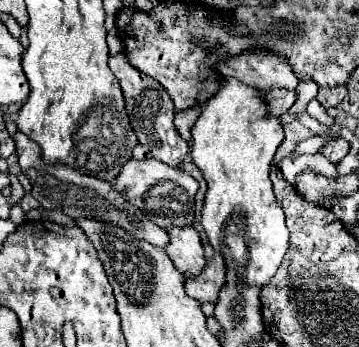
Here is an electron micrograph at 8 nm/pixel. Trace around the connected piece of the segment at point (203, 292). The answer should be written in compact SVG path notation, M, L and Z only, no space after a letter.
M206 244L204 250L206 250L208 266L204 268L204 274L196 278L196 282L192 282L192 278L186 280L186 290L188 290L188 296L196 298L198 302L216 304L218 292L226 284L226 266L224 266L222 256L210 244Z

